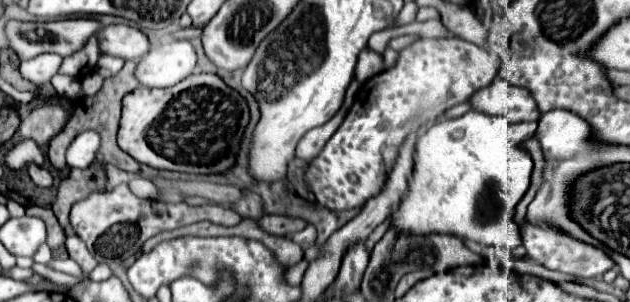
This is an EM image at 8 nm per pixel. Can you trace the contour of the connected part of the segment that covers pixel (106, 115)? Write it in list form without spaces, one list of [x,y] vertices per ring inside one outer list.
[[[125,62],[125,66],[121,68],[119,74],[107,78],[105,84],[103,84],[103,88],[101,88],[95,96],[85,98],[85,100],[75,108],[75,112],[73,112],[71,120],[67,122],[67,126],[51,140],[47,156],[49,156],[51,164],[53,164],[57,170],[67,168],[65,152],[67,152],[71,140],[73,140],[77,134],[81,134],[83,130],[95,128],[95,130],[101,130],[101,134],[103,134],[103,144],[101,144],[99,160],[107,160],[109,164],[113,164],[113,166],[117,166],[117,168],[121,168],[121,170],[127,170],[127,172],[141,172],[141,164],[139,164],[133,156],[125,154],[125,152],[119,148],[119,144],[117,144],[117,130],[119,130],[119,116],[121,116],[121,100],[123,100],[123,96],[127,96],[127,94],[133,92],[135,88],[141,88],[141,84],[135,82],[135,64],[137,64],[137,62]]]

